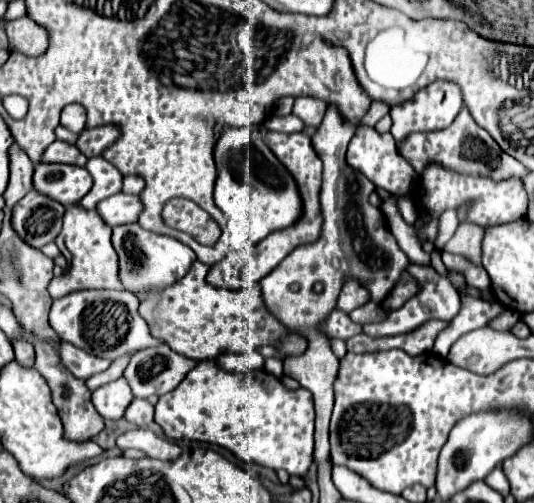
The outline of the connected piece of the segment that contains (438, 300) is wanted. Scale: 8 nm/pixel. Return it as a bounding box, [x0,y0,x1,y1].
[364,263,460,337]

